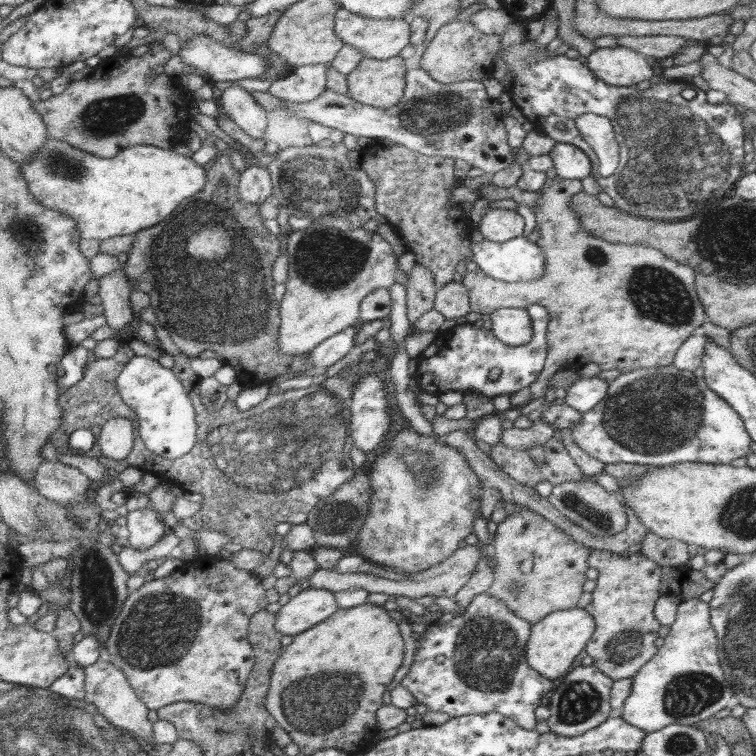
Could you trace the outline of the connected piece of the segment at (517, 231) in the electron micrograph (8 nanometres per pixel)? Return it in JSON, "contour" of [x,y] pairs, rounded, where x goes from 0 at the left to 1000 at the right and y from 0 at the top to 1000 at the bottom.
{"contour":[[[667,275],[647,276],[632,296],[640,316],[659,321],[690,311],[693,300],[693,287],[685,279]]]}

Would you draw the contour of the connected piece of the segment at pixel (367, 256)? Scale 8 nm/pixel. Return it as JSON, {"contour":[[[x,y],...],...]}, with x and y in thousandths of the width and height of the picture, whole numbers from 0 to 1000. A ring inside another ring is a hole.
{"contour":[[[435,296],[407,299],[385,306],[380,323],[381,372],[370,401],[372,434],[368,438],[368,460],[373,468],[409,468],[427,450],[458,434],[475,433],[480,427],[474,414],[479,394],[500,381],[515,382],[522,372],[526,344],[517,324],[500,308],[487,307],[478,299],[454,306]]]}

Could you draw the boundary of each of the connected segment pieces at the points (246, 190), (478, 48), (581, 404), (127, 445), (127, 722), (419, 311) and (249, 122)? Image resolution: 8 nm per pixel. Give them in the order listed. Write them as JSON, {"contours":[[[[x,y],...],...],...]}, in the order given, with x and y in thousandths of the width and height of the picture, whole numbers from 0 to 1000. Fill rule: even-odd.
{"contours":[[[[340,218],[327,220],[317,229],[315,243],[316,262],[325,269],[347,270],[361,254],[356,226]]],[[[601,26],[579,38],[563,61],[554,87],[579,108],[602,110],[614,104],[638,108],[652,101],[655,89],[651,79],[663,66],[661,53],[660,45],[640,45],[619,26]]],[[[769,499],[750,516],[747,533],[771,546],[788,537],[803,521],[806,507],[796,500]]],[[[164,552],[146,553],[138,560],[128,578],[128,589],[135,602],[165,612],[177,590],[176,558]]],[[[132,873],[108,886],[112,892],[111,925],[122,930],[148,960],[153,960],[153,964],[169,966],[177,974],[188,976],[193,983],[206,987],[206,980],[201,975],[202,958],[196,954],[197,937],[180,921],[167,893],[146,876],[132,876]]],[[[550,349],[545,354],[537,373],[537,418],[542,422],[546,437],[550,423],[574,409],[575,392],[583,380],[566,353]]],[[[302,114],[287,123],[290,146],[335,183],[347,183],[353,168],[353,147],[336,131],[333,123],[317,114]]]]}

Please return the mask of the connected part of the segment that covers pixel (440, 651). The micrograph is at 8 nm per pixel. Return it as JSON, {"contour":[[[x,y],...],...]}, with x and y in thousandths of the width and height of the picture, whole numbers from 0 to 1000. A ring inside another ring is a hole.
{"contour":[[[642,783],[628,788],[614,813],[593,825],[578,828],[569,824],[561,837],[563,845],[550,851],[548,877],[529,902],[545,915],[552,930],[560,930],[569,940],[589,942],[597,948],[657,942],[676,950],[694,966],[708,966],[712,955],[706,939],[713,934],[714,923],[728,918],[733,905],[697,878],[694,858],[702,839],[701,824],[673,810],[664,796]]]}

